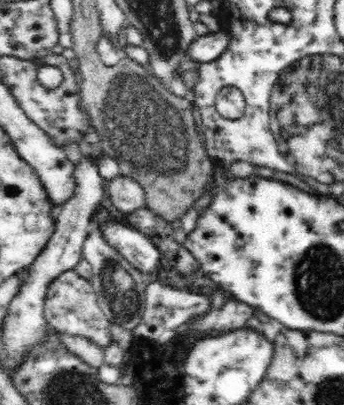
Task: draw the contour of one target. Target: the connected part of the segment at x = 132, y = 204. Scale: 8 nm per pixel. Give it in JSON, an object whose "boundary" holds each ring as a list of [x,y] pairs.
{"boundary":[[[119,174],[106,184],[106,203],[117,214],[126,217],[138,208],[147,208],[146,193],[133,178]]]}

